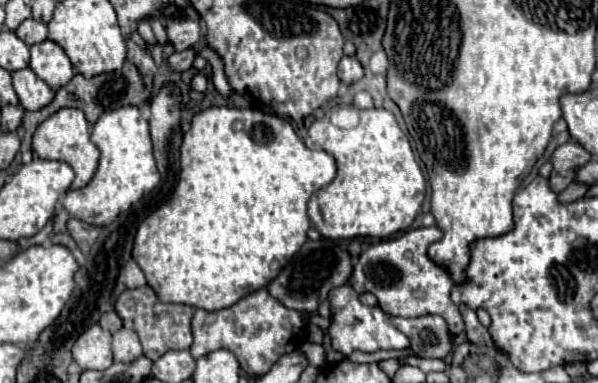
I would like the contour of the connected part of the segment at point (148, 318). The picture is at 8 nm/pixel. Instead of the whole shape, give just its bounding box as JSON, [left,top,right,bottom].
[116,286,194,360]

